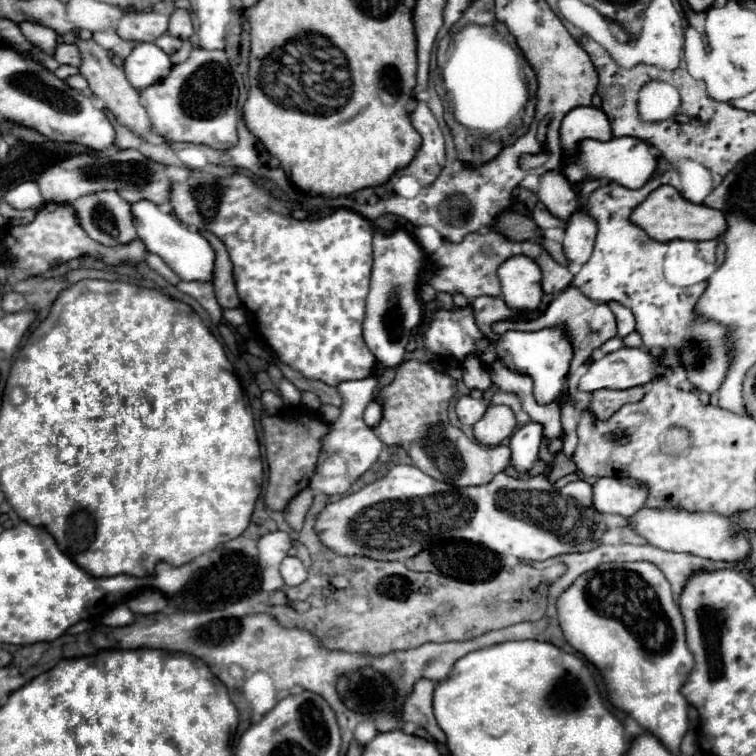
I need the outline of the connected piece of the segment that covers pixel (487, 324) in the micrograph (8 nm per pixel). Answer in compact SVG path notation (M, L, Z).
M479 296L479 298L471 300L471 306L473 306L473 310L475 310L475 318L477 318L479 328L483 330L483 334L487 334L487 336L491 336L491 338L497 338L497 334L491 332L493 322L511 320L511 318L521 320L521 318L527 316L527 314L523 314L523 312L511 310L501 296Z

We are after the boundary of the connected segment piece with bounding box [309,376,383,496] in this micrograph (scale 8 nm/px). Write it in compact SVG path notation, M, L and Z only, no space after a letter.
M369 376L363 380L353 380L353 382L341 382L337 386L343 404L341 404L341 416L331 424L329 434L323 438L323 448L319 454L317 470L309 482L309 488L315 492L323 494L345 494L353 482L365 474L379 458L381 454L381 440L373 434L373 430L363 422L363 410L365 406L375 398L375 388L377 388L377 378Z

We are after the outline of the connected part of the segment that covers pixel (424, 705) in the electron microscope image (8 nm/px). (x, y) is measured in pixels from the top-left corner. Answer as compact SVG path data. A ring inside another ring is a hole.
M425 678L419 680L415 684L413 696L405 702L405 708L403 708L401 718L407 720L407 722L421 724L437 742L445 744L447 742L447 736L439 728L439 724L435 720L435 714L433 714L433 692L435 692L435 682L425 680Z

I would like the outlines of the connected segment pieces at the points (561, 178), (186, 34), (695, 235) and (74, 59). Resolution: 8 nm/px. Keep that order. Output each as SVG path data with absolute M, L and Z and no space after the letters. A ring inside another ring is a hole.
M549 170L539 176L537 196L547 210L561 220L569 220L577 208L577 194L561 170Z
M179 8L171 14L169 18L169 34L177 36L177 38L191 38L193 34L193 20L191 20L191 12L185 8Z
M659 186L655 192L651 192L647 200L633 210L631 222L641 226L653 240L659 240L659 242L671 242L677 238L679 240L715 240L727 230L727 220L723 212L685 200L679 194L679 190L675 190L673 186Z
M59 44L55 50L55 58L59 64L71 64L71 66L81 64L79 48L75 48L75 44Z

